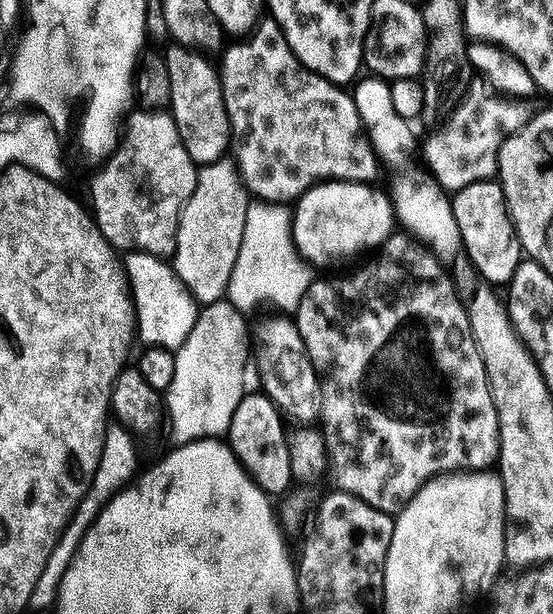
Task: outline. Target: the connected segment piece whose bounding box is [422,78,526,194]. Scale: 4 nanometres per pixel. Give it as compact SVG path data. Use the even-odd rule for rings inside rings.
M473 79L463 100L437 127L441 128L430 133L425 144L423 141L422 152L424 148L424 160L432 171L431 179L448 194L455 194L459 188L479 180L493 179L497 175L498 154L505 134L517 132L526 123L524 108L520 104L523 103L497 94L483 79Z

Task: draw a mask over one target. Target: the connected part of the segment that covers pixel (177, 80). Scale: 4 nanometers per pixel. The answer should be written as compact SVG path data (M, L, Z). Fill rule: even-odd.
M173 43L172 49L164 52L166 70L170 70L170 98L168 104L174 122L178 126L178 134L182 138L182 146L186 146L186 154L197 166L213 164L221 159L229 151L232 143L232 127L226 114L226 106L222 98L222 86L220 85L220 74L215 63L207 60L203 51L185 47L182 44Z

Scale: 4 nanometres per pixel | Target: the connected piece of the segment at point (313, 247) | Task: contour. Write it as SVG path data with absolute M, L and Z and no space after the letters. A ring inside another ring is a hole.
M321 182L295 201L292 241L309 265L336 264L343 256L379 249L393 235L394 205L364 182Z

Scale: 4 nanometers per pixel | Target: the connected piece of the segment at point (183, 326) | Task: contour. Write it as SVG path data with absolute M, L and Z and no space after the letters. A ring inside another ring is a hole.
M132 251L127 252L123 255L122 258L122 267L125 272L125 278L128 281L129 286L129 292L132 295L132 303L133 303L133 310L136 313L136 325L137 325L137 337L140 338L144 342L143 345L149 346L149 347L157 347L157 348L167 348L169 350L177 350L181 344L186 340L188 334L190 334L195 321L197 320L197 316L199 313L199 305L196 303L196 300L193 299L191 294L188 292L188 288L185 287L184 283L181 282L180 279L178 279L176 271L172 266L161 256L154 256L149 254L148 252L142 252L142 251Z

